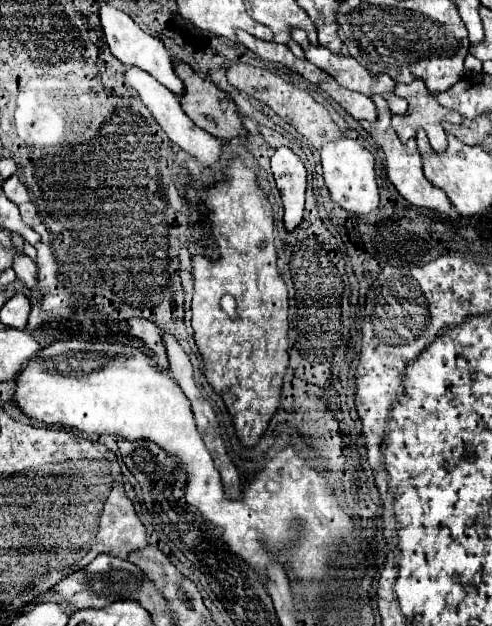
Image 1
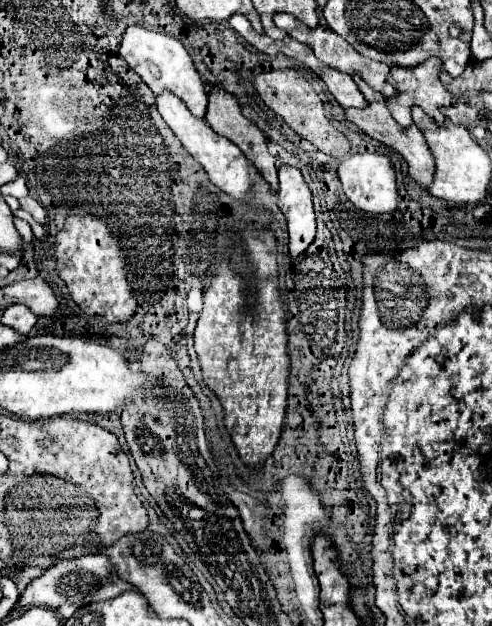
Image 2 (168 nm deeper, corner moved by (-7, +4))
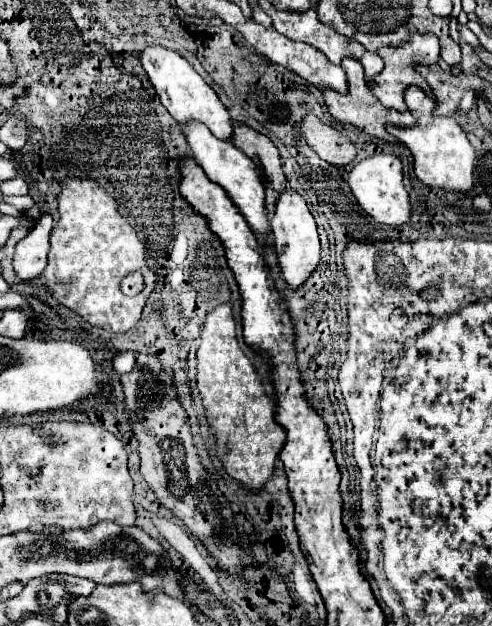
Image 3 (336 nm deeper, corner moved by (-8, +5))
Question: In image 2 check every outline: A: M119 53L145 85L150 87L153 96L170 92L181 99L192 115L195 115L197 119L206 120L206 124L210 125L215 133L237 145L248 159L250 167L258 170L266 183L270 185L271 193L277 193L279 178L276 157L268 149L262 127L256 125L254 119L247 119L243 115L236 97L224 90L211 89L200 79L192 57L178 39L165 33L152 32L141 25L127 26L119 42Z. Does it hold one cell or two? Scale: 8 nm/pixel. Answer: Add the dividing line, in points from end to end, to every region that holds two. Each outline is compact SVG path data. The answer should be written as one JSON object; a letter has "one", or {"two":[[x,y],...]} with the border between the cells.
{"A":{"two":[[210,88],[204,115],[205,119]]}}

